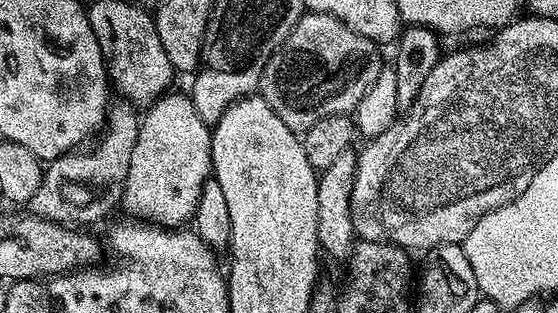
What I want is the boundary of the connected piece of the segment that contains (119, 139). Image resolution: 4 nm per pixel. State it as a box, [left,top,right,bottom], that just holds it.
[26,102,140,226]

